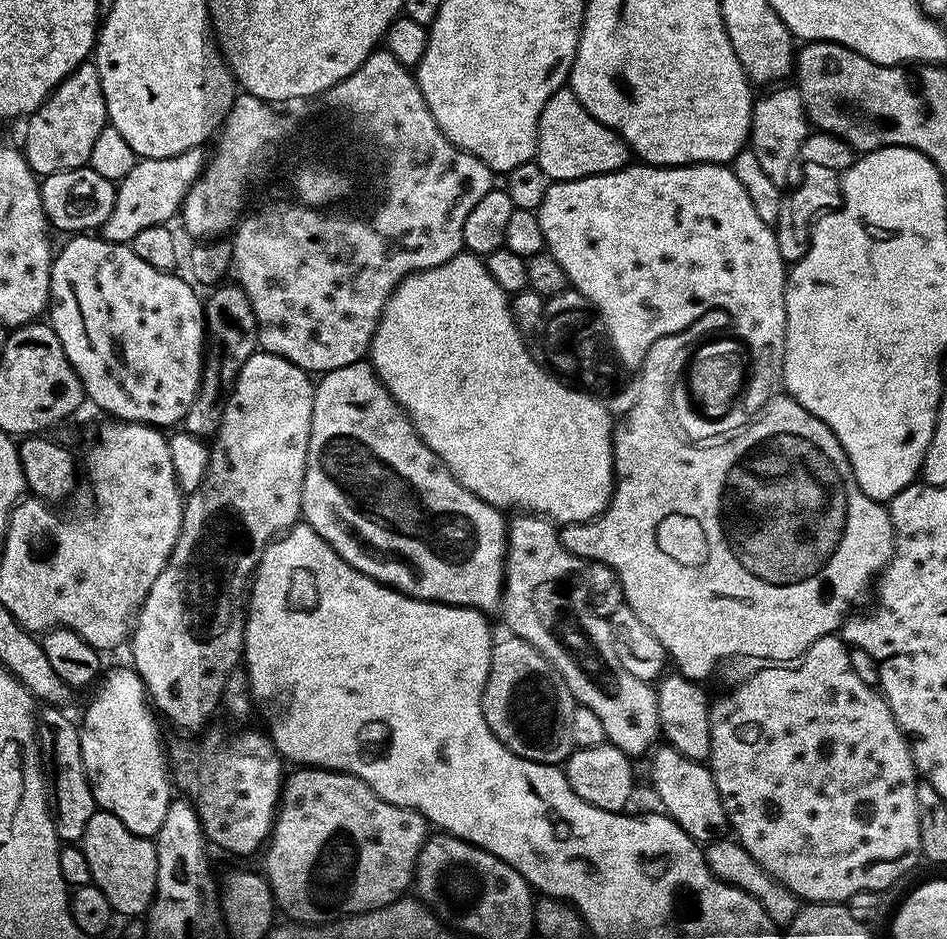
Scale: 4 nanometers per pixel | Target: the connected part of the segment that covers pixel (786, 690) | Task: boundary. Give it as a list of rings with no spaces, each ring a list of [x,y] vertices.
[[[833,634],[826,638],[818,638],[818,642],[814,642],[808,647],[808,651],[804,653],[802,659],[795,666],[764,666],[761,672],[753,674],[749,680],[744,680],[737,686],[733,692],[728,692],[725,696],[720,696],[711,701],[710,704],[710,754],[708,760],[710,761],[710,767],[712,769],[712,777],[714,782],[718,786],[720,791],[720,797],[722,798],[722,806],[726,810],[728,815],[728,823],[731,831],[734,833],[735,839],[745,848],[753,859],[757,861],[765,869],[765,871],[774,879],[777,883],[786,887],[804,902],[811,902],[814,904],[835,904],[837,902],[847,902],[852,895],[858,894],[859,891],[872,891],[877,893],[883,893],[883,888],[891,886],[895,880],[900,880],[916,863],[921,863],[922,853],[920,851],[920,831],[918,830],[918,798],[916,797],[916,786],[918,783],[918,773],[916,770],[916,764],[912,760],[912,750],[910,747],[910,741],[905,736],[903,730],[898,726],[898,722],[894,718],[894,714],[890,710],[890,706],[884,700],[883,695],[875,687],[872,688],[863,680],[862,677],[856,673],[856,668],[852,665],[853,653],[850,651],[849,645],[845,644],[843,639],[839,635]]]

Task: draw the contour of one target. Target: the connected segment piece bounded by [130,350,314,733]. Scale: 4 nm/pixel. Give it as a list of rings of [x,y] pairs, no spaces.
[[[257,350],[255,354],[242,366],[242,370],[236,379],[236,385],[224,416],[220,420],[220,430],[214,437],[214,443],[210,448],[208,457],[208,469],[204,475],[204,481],[198,486],[196,492],[187,497],[184,506],[184,521],[180,527],[178,542],[174,542],[174,550],[158,578],[154,578],[154,586],[150,586],[150,594],[146,594],[144,604],[136,615],[136,622],[132,629],[130,645],[132,644],[131,667],[142,678],[144,689],[148,692],[148,699],[154,705],[155,711],[164,714],[176,728],[184,732],[199,733],[204,723],[212,716],[215,708],[221,707],[220,695],[226,686],[226,678],[241,663],[244,654],[244,618],[246,615],[246,593],[250,588],[253,572],[256,571],[262,554],[269,544],[277,536],[283,536],[289,528],[294,527],[301,519],[300,507],[302,506],[302,486],[304,475],[308,465],[308,443],[310,442],[310,422],[312,421],[312,397],[314,395],[314,380],[309,373],[304,372],[298,366],[294,366],[286,358],[275,356],[263,350]]]

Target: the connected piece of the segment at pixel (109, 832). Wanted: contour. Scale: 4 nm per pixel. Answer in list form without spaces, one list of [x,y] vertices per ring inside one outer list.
[[[97,810],[90,822],[86,822],[86,830],[78,846],[86,854],[92,883],[102,890],[102,894],[106,894],[113,913],[123,918],[144,916],[152,907],[152,899],[156,897],[158,850],[155,839],[134,834],[126,830],[126,826],[122,826],[114,814]]]

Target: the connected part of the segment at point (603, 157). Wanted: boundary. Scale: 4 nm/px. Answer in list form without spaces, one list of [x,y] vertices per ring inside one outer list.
[[[565,86],[550,97],[542,110],[536,131],[534,163],[542,166],[549,181],[581,180],[587,176],[601,176],[628,167],[630,149],[620,135],[592,117],[582,102],[578,102],[571,87]]]

